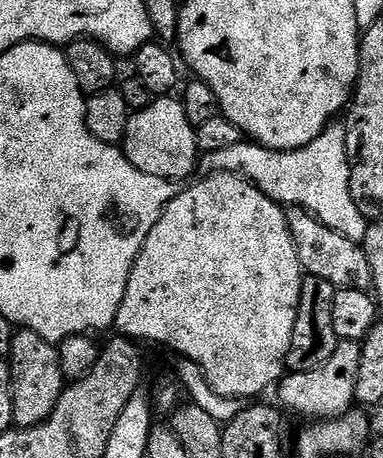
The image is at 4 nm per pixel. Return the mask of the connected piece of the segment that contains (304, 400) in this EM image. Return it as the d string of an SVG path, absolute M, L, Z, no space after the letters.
M343 340L337 342L337 347L331 358L327 363L320 365L315 371L303 372L288 372L278 384L277 392L282 403L289 409L293 409L303 415L307 415L309 419L317 421L334 420L340 417L345 412L348 412L355 403L356 397L354 395L355 382L359 373L359 362L362 358L361 344L358 341Z

